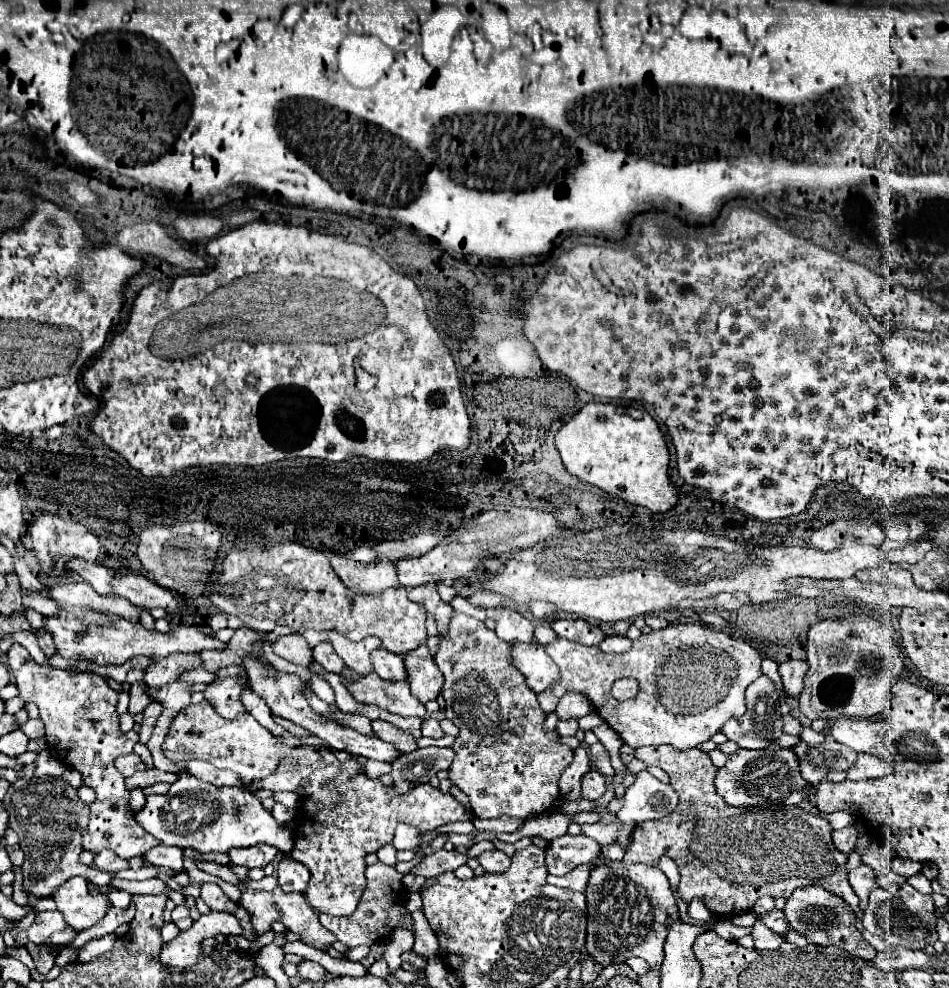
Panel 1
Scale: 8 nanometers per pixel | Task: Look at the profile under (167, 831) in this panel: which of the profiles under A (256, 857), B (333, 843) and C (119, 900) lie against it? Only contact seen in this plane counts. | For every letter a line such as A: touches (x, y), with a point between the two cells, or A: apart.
A: touches (255, 845)
B: touches (294, 841)
C: apart

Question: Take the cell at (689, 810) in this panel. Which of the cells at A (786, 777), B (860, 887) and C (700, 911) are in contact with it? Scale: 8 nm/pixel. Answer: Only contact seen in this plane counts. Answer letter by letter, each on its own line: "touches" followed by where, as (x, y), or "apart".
A: touches (745, 806)
B: touches (853, 891)
C: touches (710, 910)

